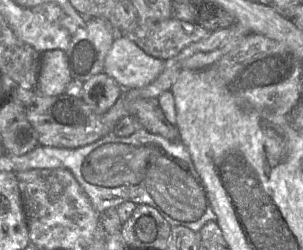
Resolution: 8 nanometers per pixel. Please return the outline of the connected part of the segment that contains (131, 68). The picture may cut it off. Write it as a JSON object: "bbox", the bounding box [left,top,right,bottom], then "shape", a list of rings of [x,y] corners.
{"bbox":[103,35,165,89],"shape":[[[116,35],[105,58],[103,73],[112,77],[123,89],[137,89],[153,82],[163,71],[165,61],[146,54],[124,35]]]}

